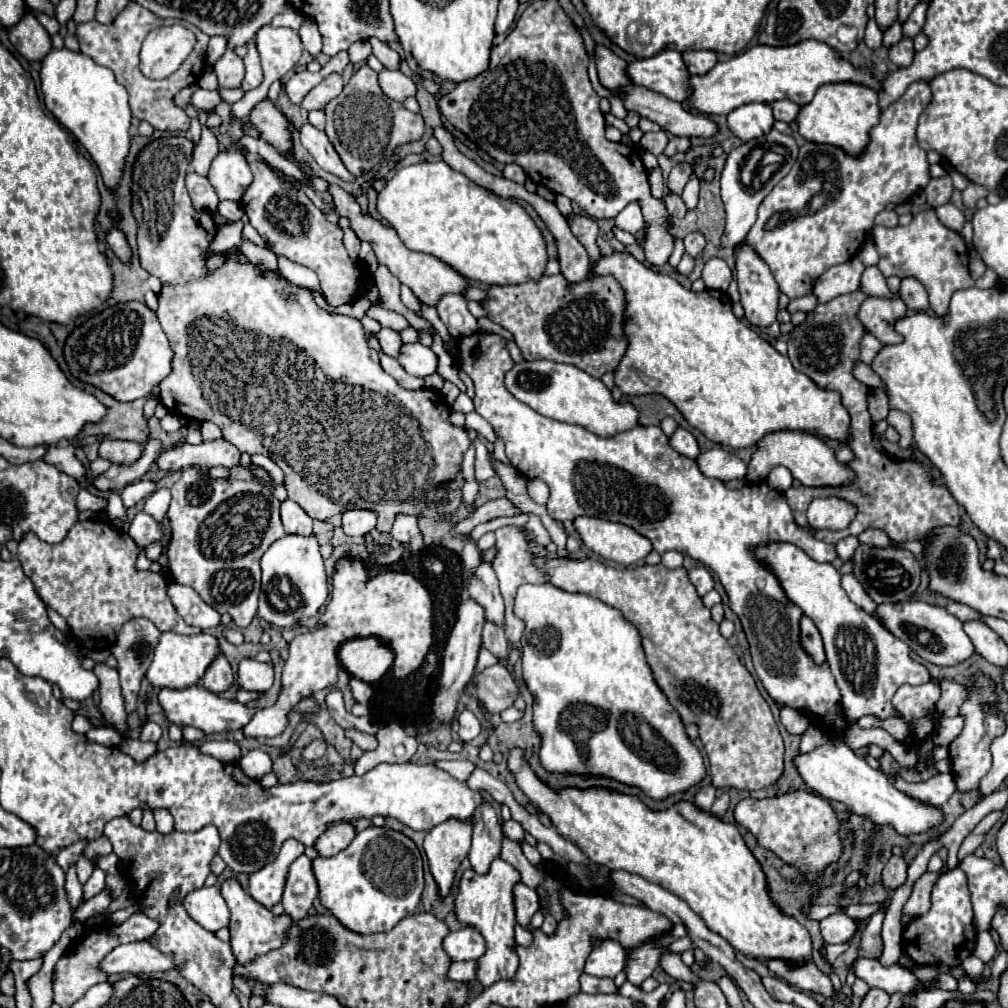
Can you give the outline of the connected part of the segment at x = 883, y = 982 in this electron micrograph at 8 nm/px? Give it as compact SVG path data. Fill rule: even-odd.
M856 959L850 969L856 971L856 977L866 981L870 987L878 987L882 991L886 991L888 995L894 995L898 991L902 993L918 993L918 991L932 991L936 989L926 987L926 983L922 983L914 971L904 969L902 965L894 963L890 967L880 965L874 959Z

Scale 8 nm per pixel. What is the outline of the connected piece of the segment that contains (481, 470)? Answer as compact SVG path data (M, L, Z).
M476 439L474 441L474 449L476 449L476 479L478 481L486 481L486 479L494 477L496 471L492 469L492 465L488 461L488 449L486 449L486 445L480 439Z

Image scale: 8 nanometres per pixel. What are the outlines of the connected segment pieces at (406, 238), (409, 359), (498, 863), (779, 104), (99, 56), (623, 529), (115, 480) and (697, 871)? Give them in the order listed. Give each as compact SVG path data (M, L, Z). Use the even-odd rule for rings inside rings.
M424 161L398 169L378 195L378 211L396 229L408 249L434 255L466 279L486 285L518 285L538 281L546 271L548 253L544 235L526 209L516 199L504 199L476 185L444 161Z
M406 343L398 355L398 361L406 373L414 377L428 377L436 373L438 367L438 357L430 347L424 347L422 343Z
M496 859L490 867L488 875L478 875L476 871L468 869L464 871L460 879L460 889L456 897L456 917L464 923L480 931L486 939L486 953L478 959L478 971L476 979L484 985L490 987L500 979L512 979L516 969L518 969L518 957L512 951L514 945L514 895L512 887L514 883L520 881L520 873L506 861Z
M788 99L774 101L774 103L770 103L770 107L774 109L774 117L784 123L794 123L798 117L798 111L800 111L800 107L796 103L790 103Z
M130 1L124 7L124 11L120 11L120 15L116 17L116 21L112 25L102 25L98 21L78 23L76 25L76 37L78 37L78 43L80 43L80 53L90 55L96 63L112 69L114 75L116 75L116 81L126 87L126 91L130 93L130 109L132 109L134 117L148 121L154 129L160 129L160 131L182 133L182 131L186 131L190 127L190 119L184 113L184 109L176 107L174 97L176 97L176 93L180 89L198 83L198 79L202 77L202 73L206 69L206 61L204 59L206 59L206 47L208 47L210 37L206 33L202 33L198 27L194 27L192 23L178 21L184 27L188 27L196 35L198 41L196 41L192 53L188 55L188 59L178 67L176 75L170 75L170 77L166 77L162 81L152 81L152 79L146 79L140 73L140 67L138 67L140 59L138 59L138 55L140 55L142 41L146 39L146 33L150 29L154 29L156 25L164 25L164 23L166 21L154 17L152 13L146 13L146 9L142 5L138 5L136 1Z
M578 517L574 519L574 529L590 551L620 565L634 565L652 551L652 543L646 537L622 523Z
M150 439L146 443L146 451L144 455L134 463L134 465L112 465L108 471L104 471L102 475L98 475L92 485L98 489L98 491L122 491L128 483L134 483L136 479L140 479L146 469L150 469L150 465L156 461L156 455L162 451L162 441L160 439Z
M512 749L508 757L508 767L516 775L518 787L524 791L524 795L540 807L542 813L546 813L554 829L576 843L590 861L604 865L608 869L622 869L628 873L636 873L642 879L650 883L658 883L660 887L668 889L670 893L678 895L688 903L688 907L702 917L706 927L720 937L724 937L736 953L742 953L746 957L754 959L782 959L790 965L806 965L812 961L812 939L804 925L800 925L794 917L788 917L780 911L780 907L770 899L768 895L768 883L766 875L760 867L760 863L754 859L750 849L746 847L742 835L738 833L736 825L724 823L712 813L700 811L688 801L682 801L666 811L650 811L640 799L632 795L612 793L608 789L564 789L560 793L552 791L548 785L544 785L528 767L528 763L522 759L520 749Z

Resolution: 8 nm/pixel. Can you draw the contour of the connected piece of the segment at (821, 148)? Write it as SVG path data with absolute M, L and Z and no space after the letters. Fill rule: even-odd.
M912 83L900 99L896 99L882 111L880 123L870 133L868 147L858 157L850 157L834 145L804 143L800 147L800 155L790 173L764 197L758 207L758 219L742 241L744 245L752 247L756 255L770 267L784 295L788 295L790 299L810 295L814 283L826 269L856 257L866 241L868 231L872 229L874 217L882 209L910 201L912 195L928 185L930 163L926 159L926 151L916 141L916 125L920 113L930 105L930 95L932 91L928 83Z

